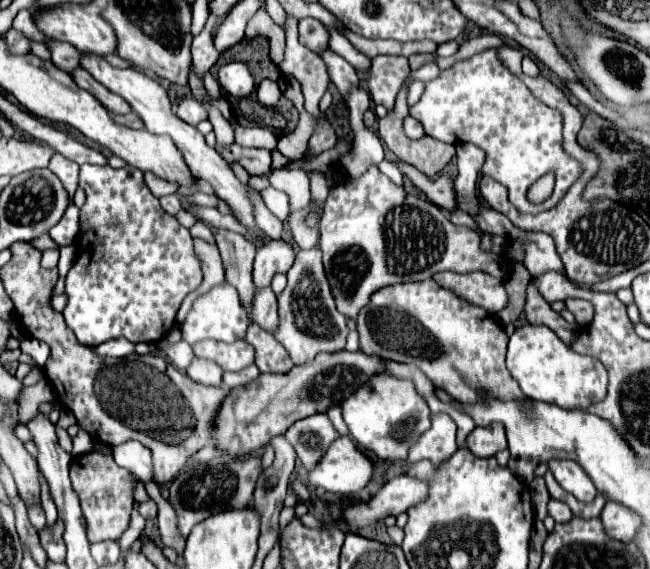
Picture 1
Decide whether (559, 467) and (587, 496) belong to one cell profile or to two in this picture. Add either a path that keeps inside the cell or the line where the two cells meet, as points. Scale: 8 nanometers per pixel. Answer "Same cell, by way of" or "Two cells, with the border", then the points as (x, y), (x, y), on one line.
Same cell, by way of (572, 481)

